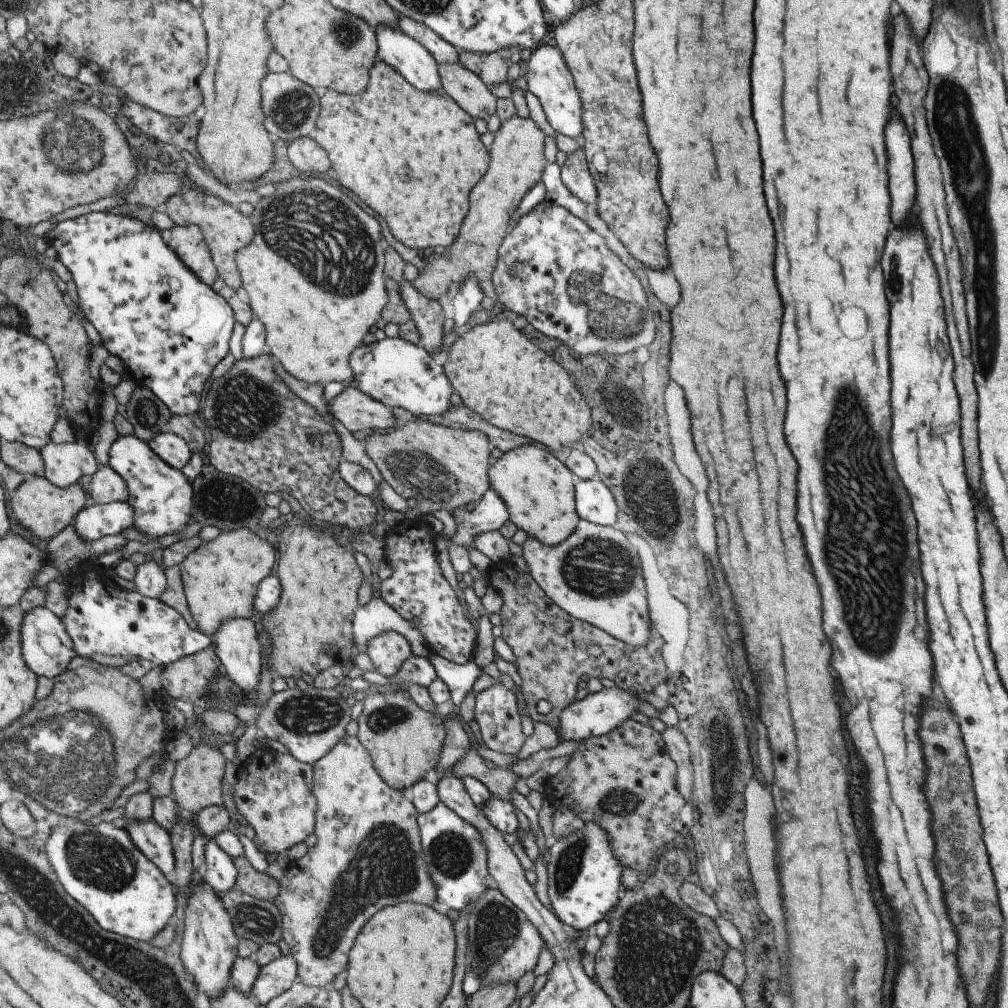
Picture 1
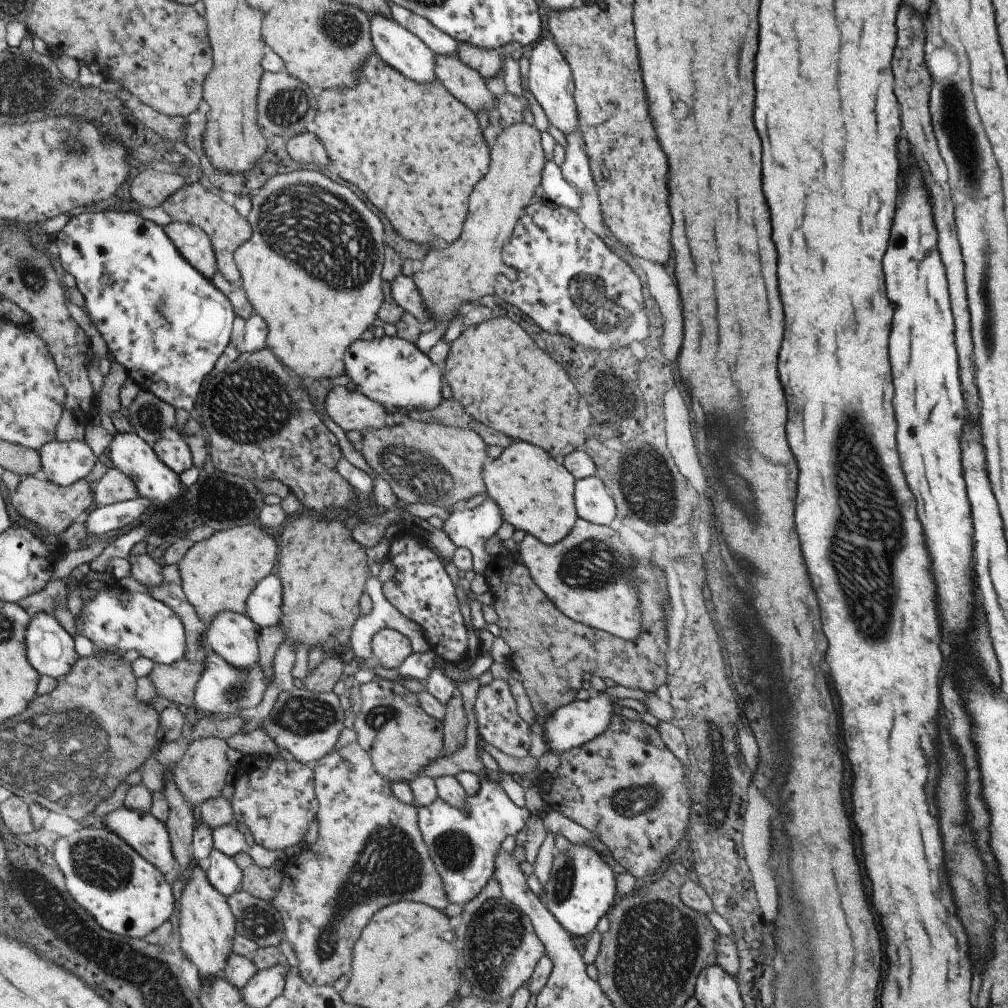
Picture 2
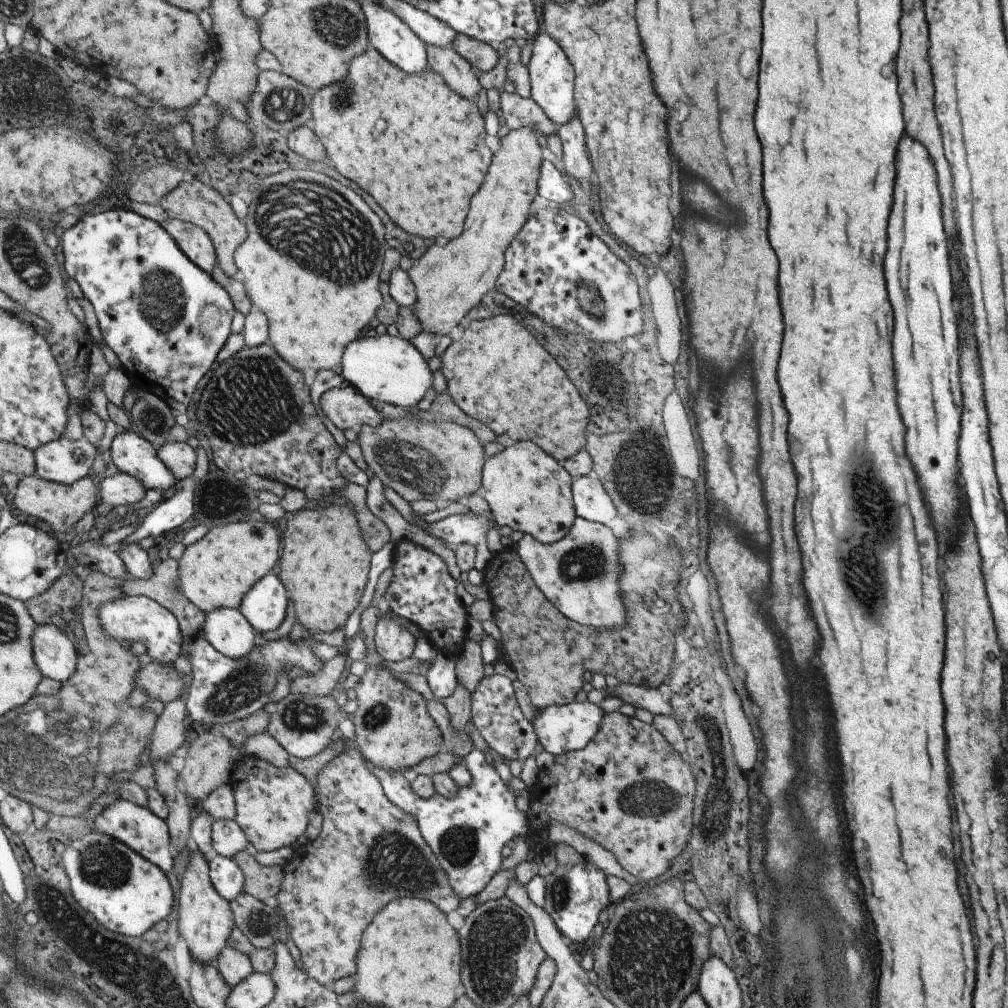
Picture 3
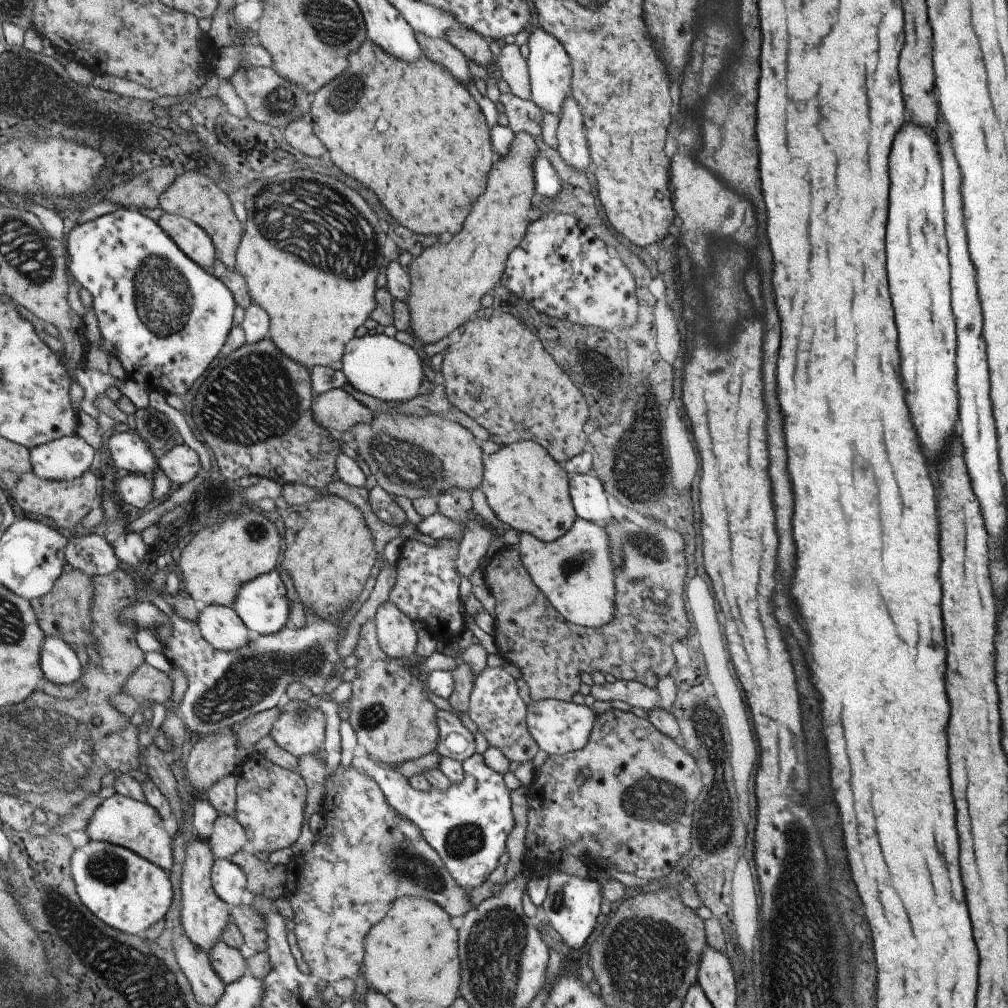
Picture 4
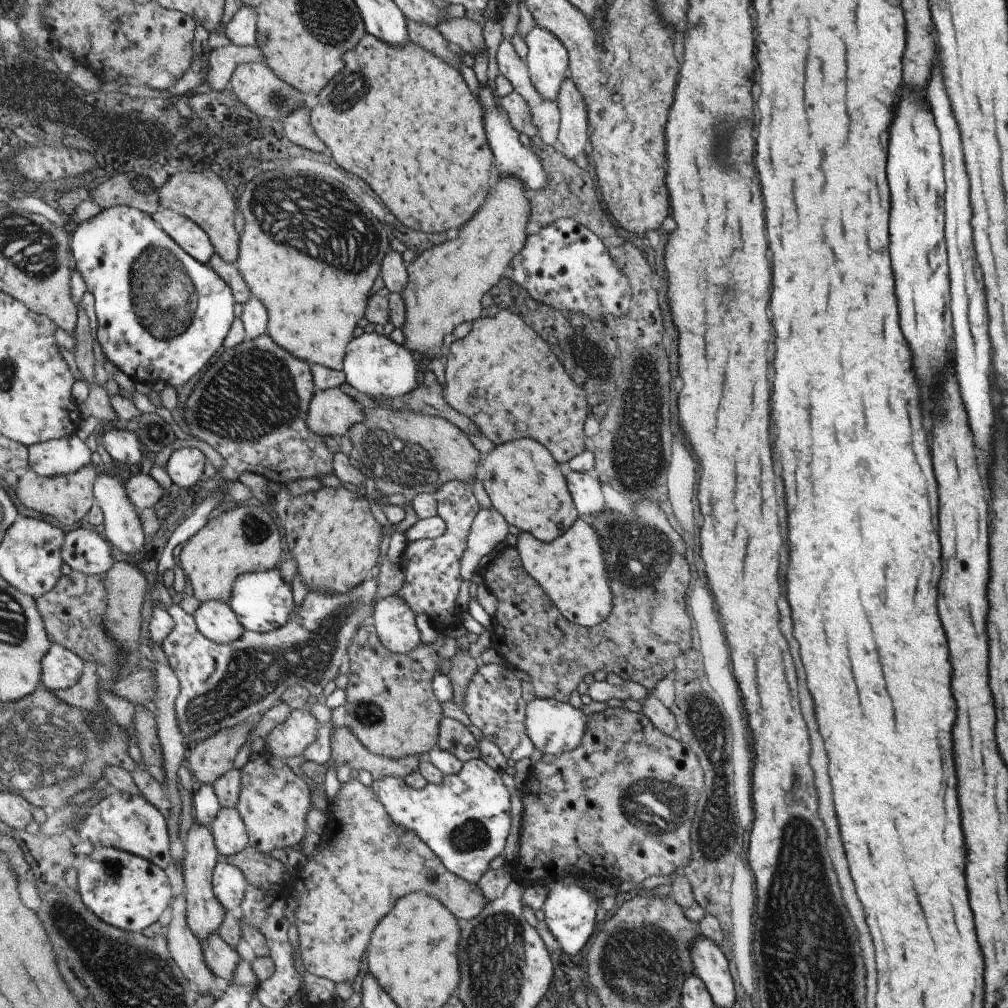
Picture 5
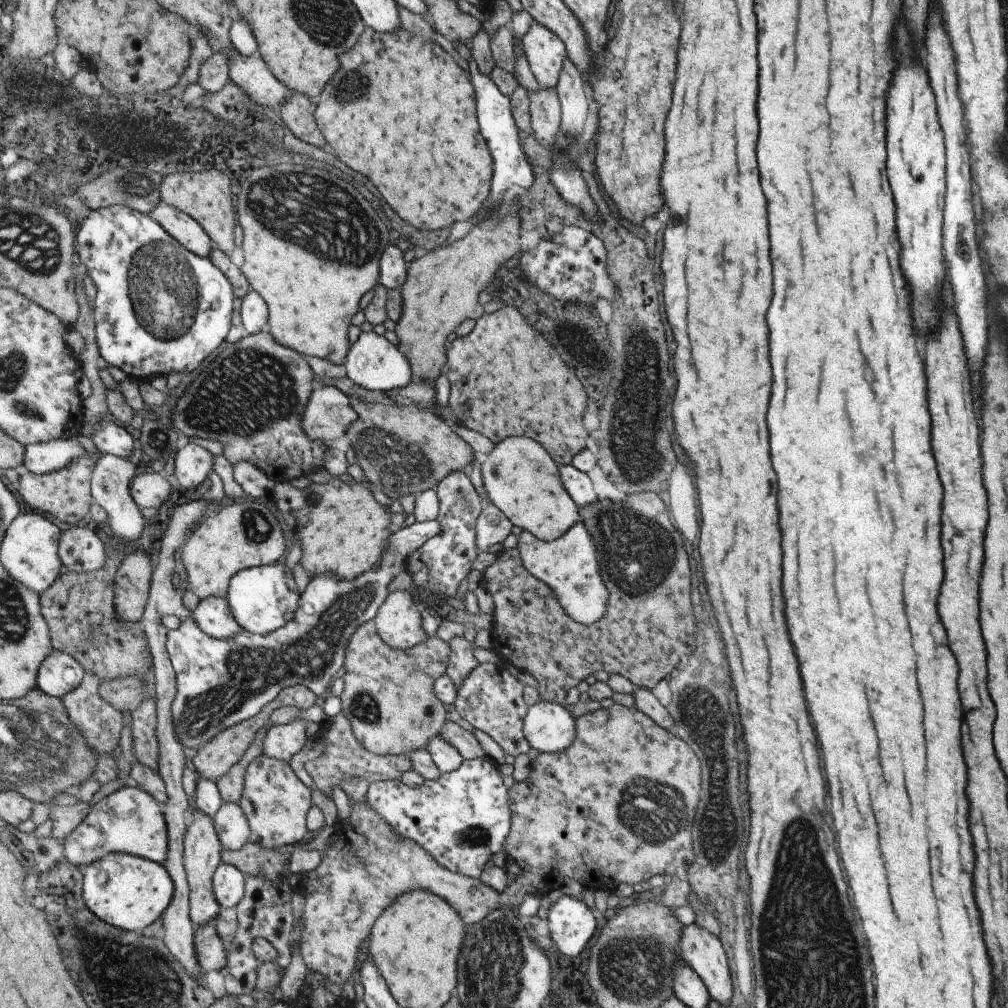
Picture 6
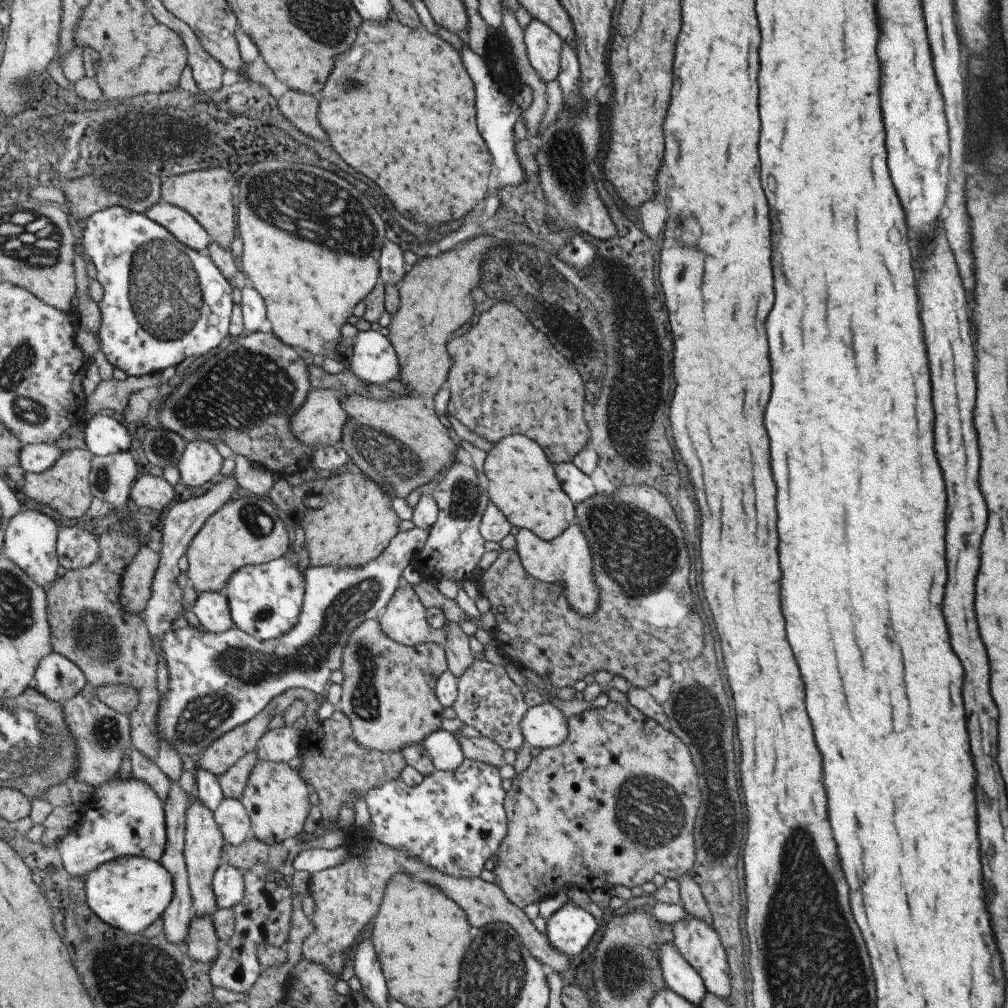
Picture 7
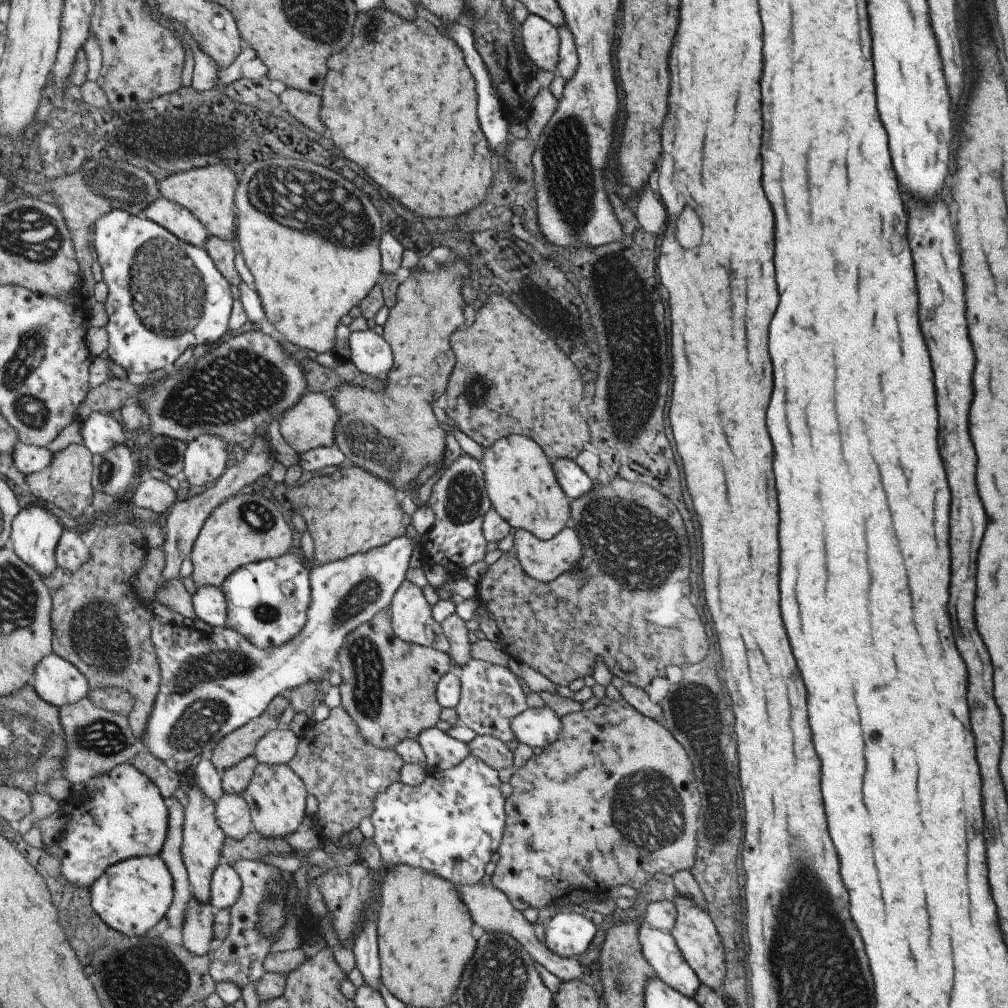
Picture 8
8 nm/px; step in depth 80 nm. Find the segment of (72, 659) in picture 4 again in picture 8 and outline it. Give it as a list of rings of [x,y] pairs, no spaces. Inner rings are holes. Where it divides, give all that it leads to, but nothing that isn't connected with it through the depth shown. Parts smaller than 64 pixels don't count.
[[[55,652],[38,664],[32,683],[43,700],[59,708],[76,704],[91,692],[81,670]]]

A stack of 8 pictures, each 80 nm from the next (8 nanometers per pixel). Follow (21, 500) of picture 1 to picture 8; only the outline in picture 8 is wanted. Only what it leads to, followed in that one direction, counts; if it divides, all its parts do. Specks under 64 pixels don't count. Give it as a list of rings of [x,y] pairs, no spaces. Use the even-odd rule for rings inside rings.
[[[71,444],[68,447],[54,453],[52,463],[45,470],[31,473],[26,476],[27,489],[45,502],[51,502],[61,508],[71,517],[76,518],[85,512],[96,496],[93,484],[94,455],[86,445]]]

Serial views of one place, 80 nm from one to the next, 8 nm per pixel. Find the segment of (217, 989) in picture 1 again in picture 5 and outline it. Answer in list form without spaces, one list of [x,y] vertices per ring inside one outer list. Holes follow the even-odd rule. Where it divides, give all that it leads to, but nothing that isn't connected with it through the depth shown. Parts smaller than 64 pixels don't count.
[[[194,822],[186,834],[184,850],[186,853],[183,857],[182,890],[188,900],[188,923],[201,942],[205,942],[211,935],[219,932],[228,913],[214,891],[214,870],[222,857],[212,827]]]

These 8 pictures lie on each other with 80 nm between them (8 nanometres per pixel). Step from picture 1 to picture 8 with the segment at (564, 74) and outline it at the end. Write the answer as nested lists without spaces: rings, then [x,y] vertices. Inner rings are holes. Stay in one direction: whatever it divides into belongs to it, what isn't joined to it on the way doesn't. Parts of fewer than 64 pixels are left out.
[[[530,14],[521,25],[525,54],[541,70],[555,72],[560,61],[560,32],[541,16]]]

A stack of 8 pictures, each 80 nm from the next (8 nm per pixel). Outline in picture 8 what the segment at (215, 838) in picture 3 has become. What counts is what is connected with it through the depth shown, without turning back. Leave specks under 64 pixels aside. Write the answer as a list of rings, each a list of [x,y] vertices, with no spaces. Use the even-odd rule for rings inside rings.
[[[227,794],[217,802],[216,817],[219,826],[229,838],[245,840],[254,832],[249,804],[242,794]]]

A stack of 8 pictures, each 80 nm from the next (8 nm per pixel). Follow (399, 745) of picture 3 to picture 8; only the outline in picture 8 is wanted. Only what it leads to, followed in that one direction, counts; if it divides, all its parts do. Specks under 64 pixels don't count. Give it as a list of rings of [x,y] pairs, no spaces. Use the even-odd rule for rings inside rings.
[[[389,609],[379,612],[371,622],[363,624],[355,632],[347,636],[342,651],[339,652],[338,671],[342,676],[340,693],[341,705],[349,716],[357,722],[359,734],[369,744],[377,748],[395,749],[403,740],[418,740],[423,732],[435,728],[442,720],[442,705],[438,702],[438,685],[445,674],[451,671],[451,656],[441,650],[417,644],[409,644],[401,640],[393,632]]]

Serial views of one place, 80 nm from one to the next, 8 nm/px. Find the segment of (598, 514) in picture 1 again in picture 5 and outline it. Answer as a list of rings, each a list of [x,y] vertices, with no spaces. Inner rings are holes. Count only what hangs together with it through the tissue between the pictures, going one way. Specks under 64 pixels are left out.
[[[569,470],[566,479],[581,518],[591,518],[605,508],[599,482],[589,477],[589,474]]]

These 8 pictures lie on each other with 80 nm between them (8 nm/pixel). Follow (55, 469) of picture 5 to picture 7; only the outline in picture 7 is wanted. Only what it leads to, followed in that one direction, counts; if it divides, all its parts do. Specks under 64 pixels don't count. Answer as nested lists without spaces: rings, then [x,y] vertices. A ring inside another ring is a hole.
[[[47,443],[24,445],[20,452],[20,466],[26,473],[45,472],[64,455],[55,445]]]

